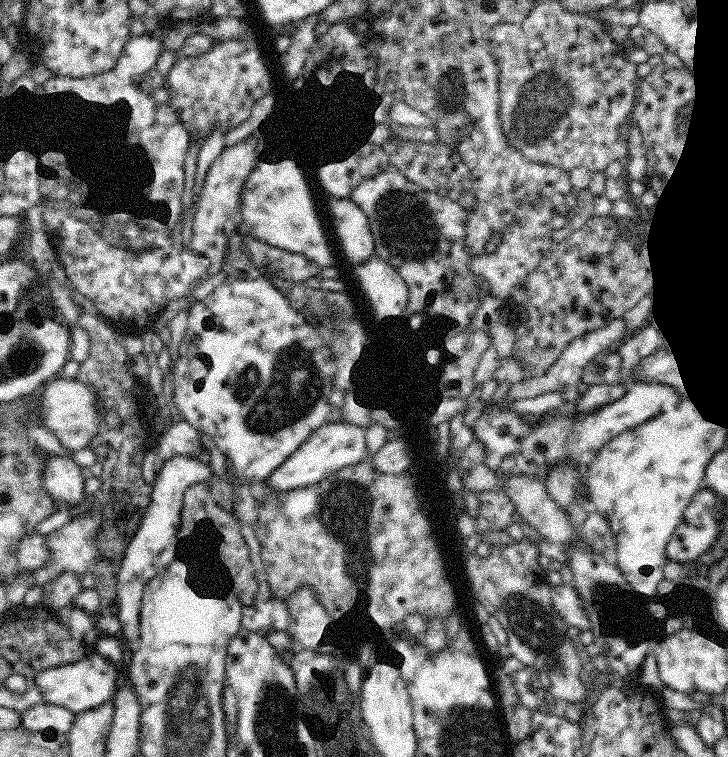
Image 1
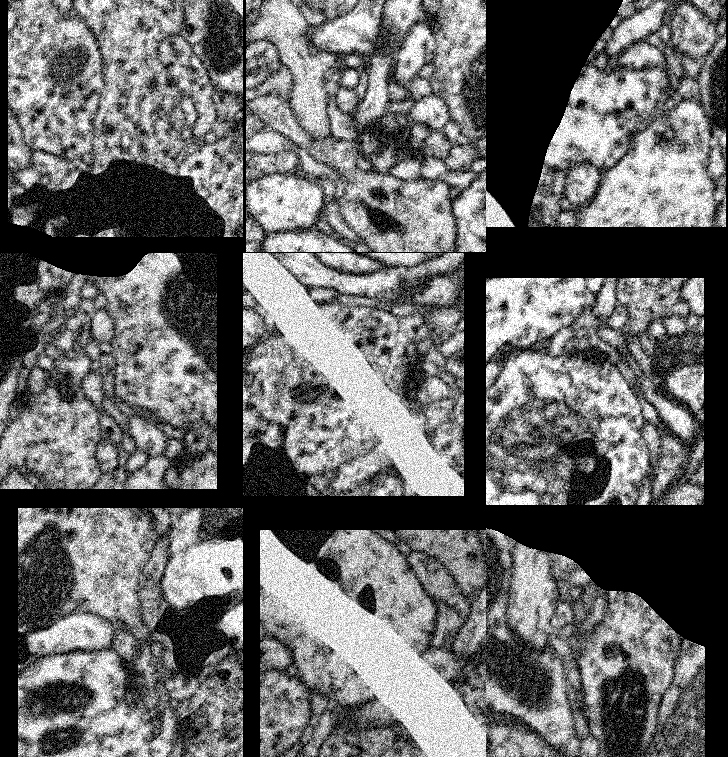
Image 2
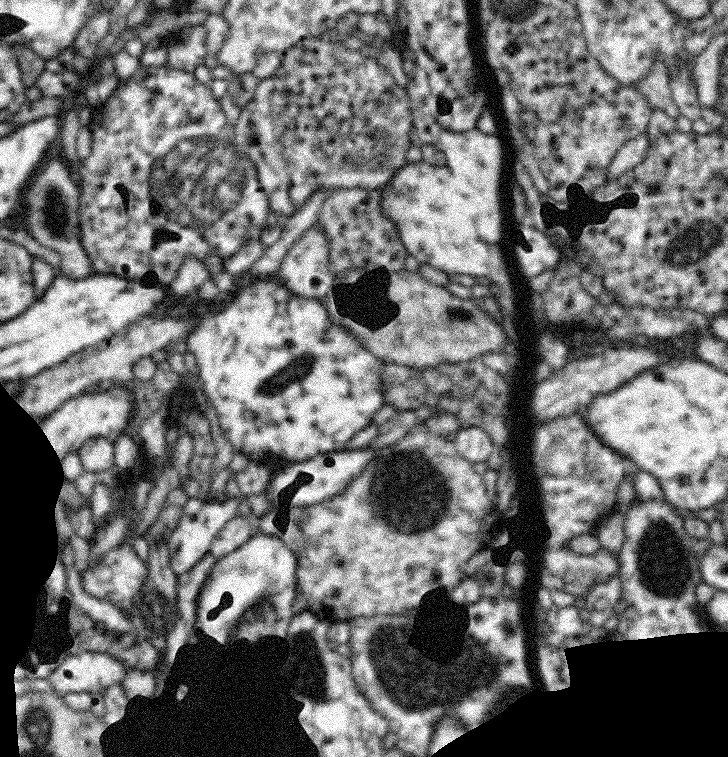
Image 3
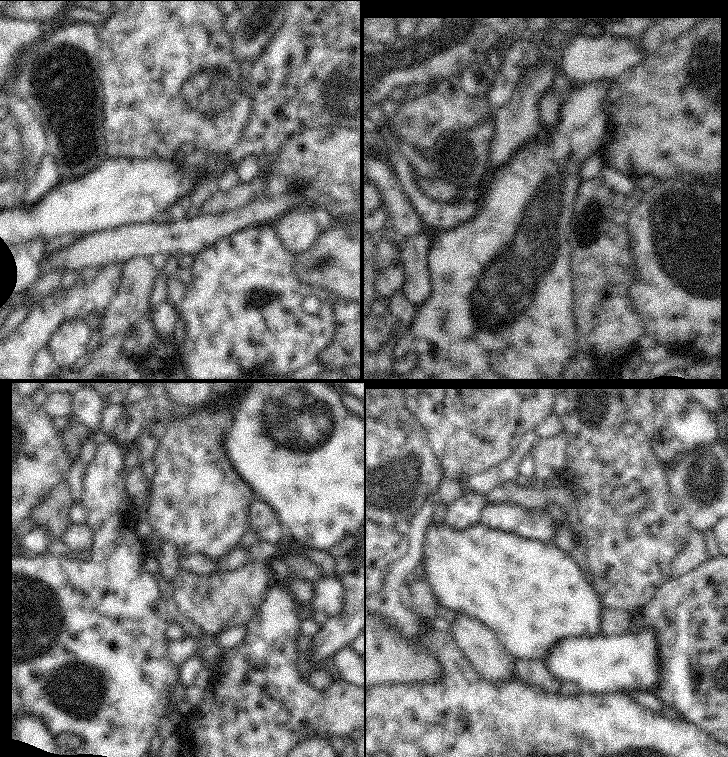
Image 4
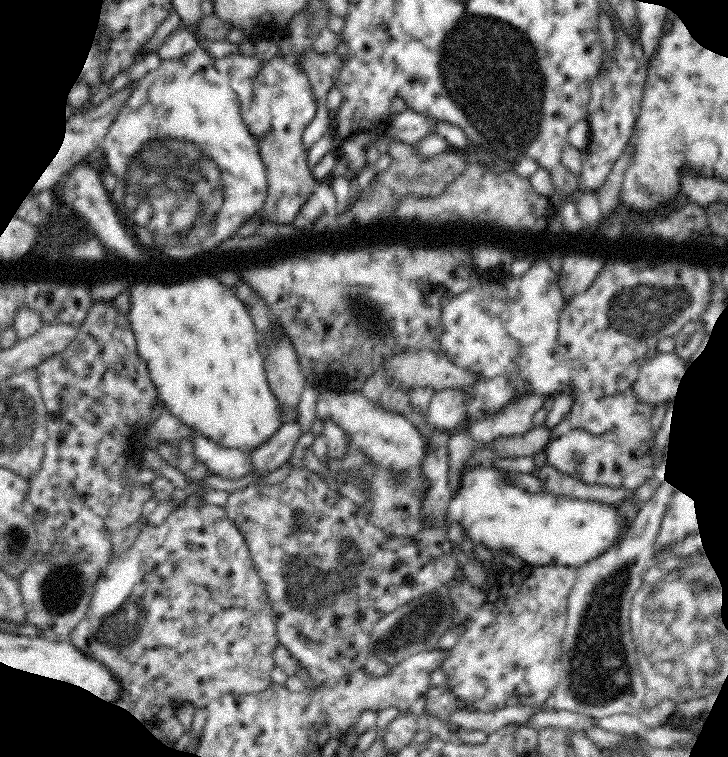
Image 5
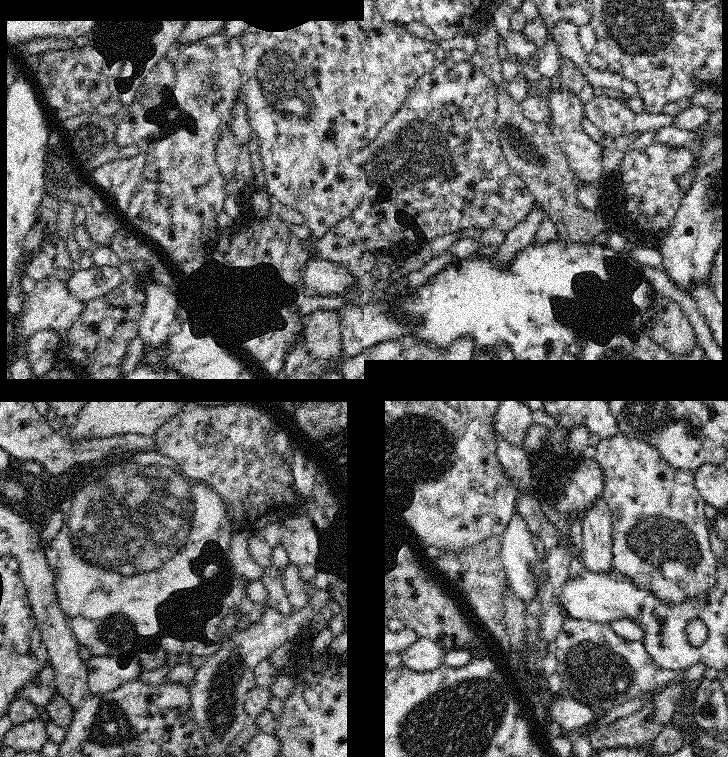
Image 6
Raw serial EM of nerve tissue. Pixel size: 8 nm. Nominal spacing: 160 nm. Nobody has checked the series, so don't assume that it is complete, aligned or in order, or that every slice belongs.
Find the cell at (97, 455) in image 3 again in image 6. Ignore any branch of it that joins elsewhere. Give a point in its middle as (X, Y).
(715, 486)

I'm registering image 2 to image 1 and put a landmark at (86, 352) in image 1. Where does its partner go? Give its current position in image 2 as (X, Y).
(658, 337)

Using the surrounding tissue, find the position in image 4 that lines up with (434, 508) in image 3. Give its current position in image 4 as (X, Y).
(19, 459)

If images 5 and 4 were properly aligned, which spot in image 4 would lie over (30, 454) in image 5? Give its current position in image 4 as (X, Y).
(671, 451)

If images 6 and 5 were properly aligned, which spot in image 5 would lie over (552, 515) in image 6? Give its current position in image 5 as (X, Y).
(513, 288)

